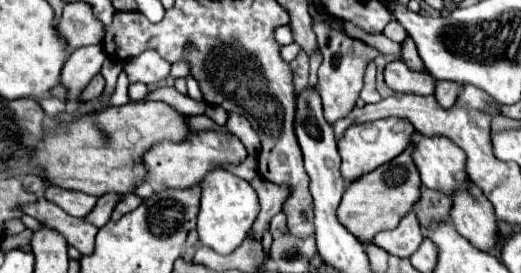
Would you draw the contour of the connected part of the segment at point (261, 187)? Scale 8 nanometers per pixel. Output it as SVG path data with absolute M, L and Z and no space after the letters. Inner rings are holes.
M256 176L254 180L250 180L250 186L256 190L260 206L262 206L258 218L252 226L254 238L260 238L268 230L272 216L282 210L286 198L290 196L290 186L278 186L274 182L266 182L262 176Z

